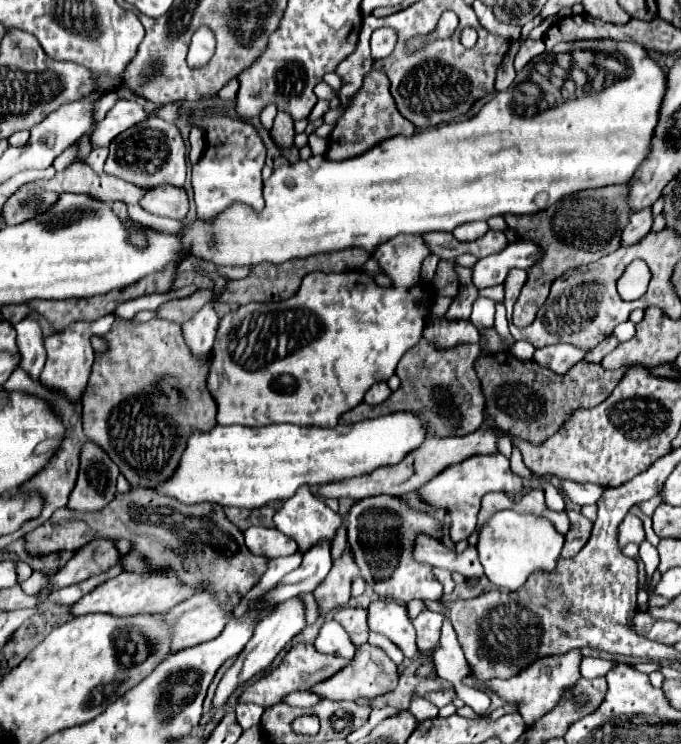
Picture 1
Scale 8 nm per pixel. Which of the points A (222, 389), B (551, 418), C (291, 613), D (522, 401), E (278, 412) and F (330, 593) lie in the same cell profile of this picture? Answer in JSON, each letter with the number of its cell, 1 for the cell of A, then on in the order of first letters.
{"A":1,"B":2,"C":3,"D":2,"E":1,"F":4}

